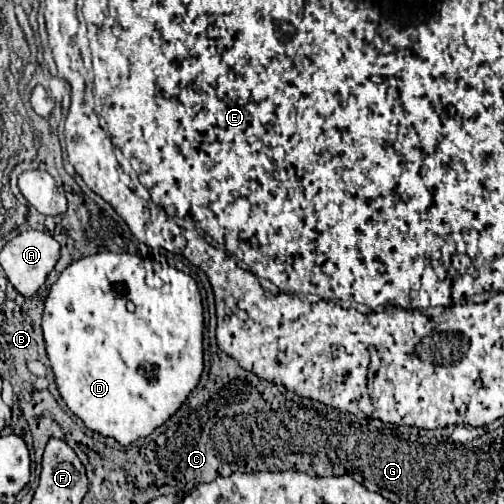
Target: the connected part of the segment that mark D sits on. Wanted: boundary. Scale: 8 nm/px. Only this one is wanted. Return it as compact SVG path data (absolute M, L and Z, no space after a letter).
M137 251L136 254L116 254L116 252L98 252L80 260L70 262L66 270L58 276L58 280L50 286L50 292L44 302L44 316L42 316L42 332L44 332L44 342L46 342L46 352L56 376L58 390L66 402L66 406L80 418L84 424L108 438L114 438L122 446L134 444L138 438L148 436L154 428L162 426L186 400L190 390L198 384L200 374L204 370L202 362L202 340L204 340L204 316L202 316L202 298L198 292L198 286L194 278L186 276L184 272L172 266L167 266L163 270L159 262L151 257L152 262L143 260Z

